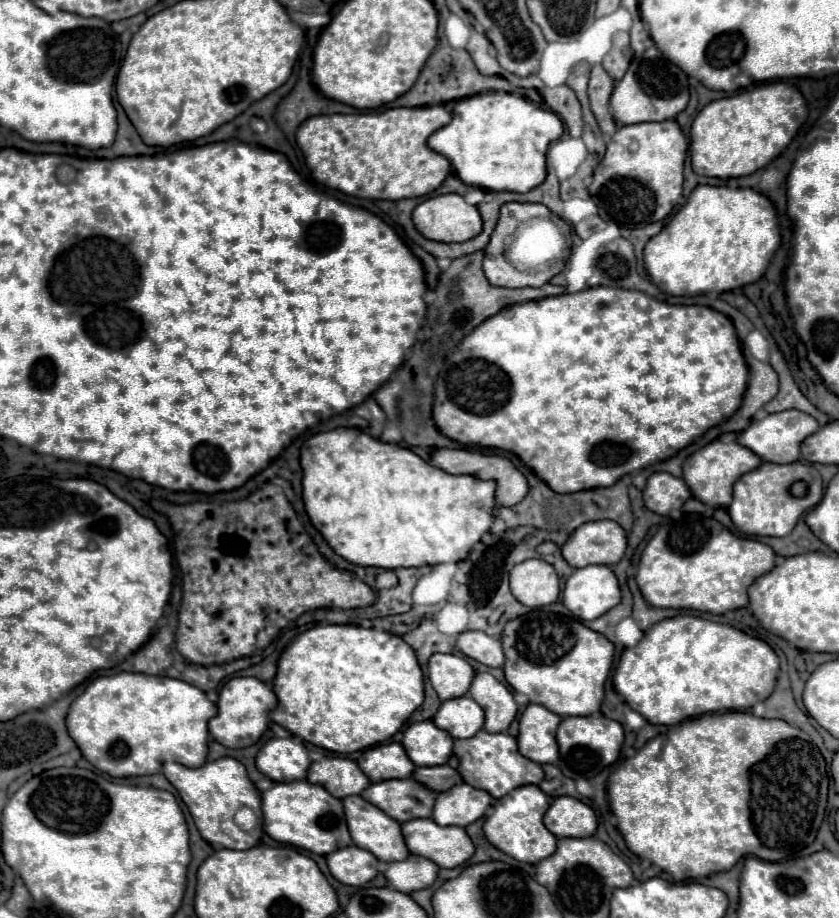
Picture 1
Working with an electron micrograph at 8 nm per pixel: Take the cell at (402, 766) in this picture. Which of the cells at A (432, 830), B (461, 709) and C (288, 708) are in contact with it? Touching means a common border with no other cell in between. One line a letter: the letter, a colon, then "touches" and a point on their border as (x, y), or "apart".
A: apart
B: apart
C: touches (375, 744)

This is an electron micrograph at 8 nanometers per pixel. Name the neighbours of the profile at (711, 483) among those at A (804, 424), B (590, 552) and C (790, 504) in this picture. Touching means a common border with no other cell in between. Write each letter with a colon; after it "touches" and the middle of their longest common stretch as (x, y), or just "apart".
A: touches (749, 449)
B: apart
C: touches (737, 479)

